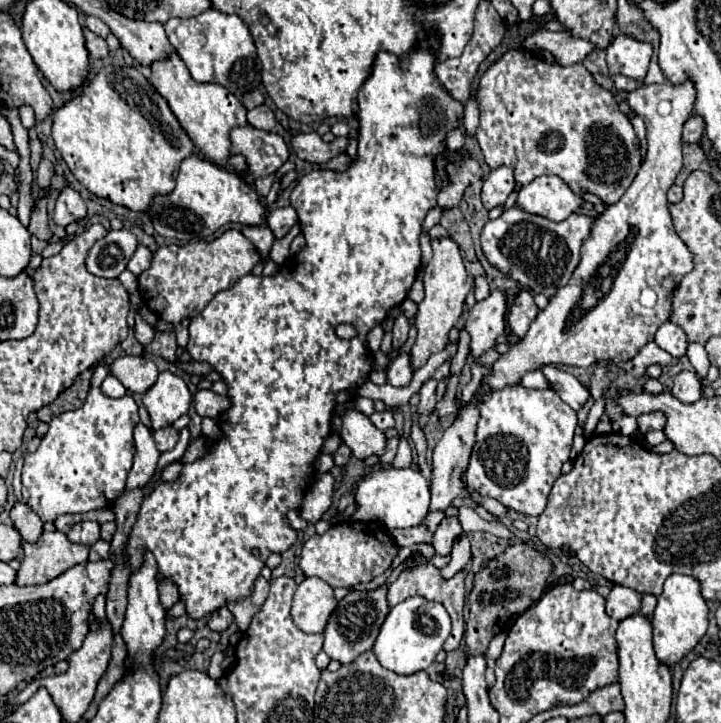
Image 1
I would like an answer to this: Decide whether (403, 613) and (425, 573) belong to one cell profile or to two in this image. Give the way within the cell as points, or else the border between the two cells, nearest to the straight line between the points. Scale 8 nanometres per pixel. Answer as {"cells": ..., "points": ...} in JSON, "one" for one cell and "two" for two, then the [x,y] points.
{"cells":"two","points":[[391,607],[397,606],[406,598],[414,596],[422,596],[426,600],[443,604],[451,618],[451,632],[444,642],[443,649]]}

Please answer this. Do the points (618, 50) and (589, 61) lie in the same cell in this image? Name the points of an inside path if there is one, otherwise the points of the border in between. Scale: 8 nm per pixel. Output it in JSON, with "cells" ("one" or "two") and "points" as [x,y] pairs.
{"cells":"two","points":[[605,51],[606,60],[608,61],[608,68],[611,75]]}

